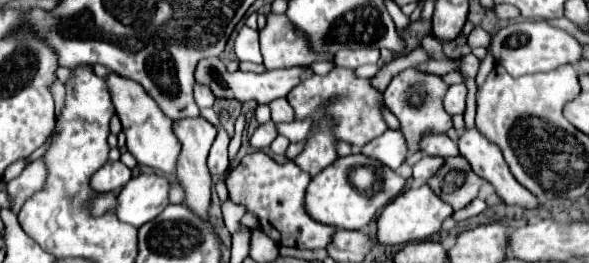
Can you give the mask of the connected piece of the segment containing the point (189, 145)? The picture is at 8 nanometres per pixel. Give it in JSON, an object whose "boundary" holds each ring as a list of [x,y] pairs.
{"boundary":[[[195,117],[195,119],[181,119],[173,123],[173,131],[181,143],[181,155],[179,155],[179,163],[177,163],[177,181],[181,185],[181,189],[185,191],[185,201],[183,205],[189,207],[195,215],[199,215],[199,219],[209,221],[209,207],[211,207],[211,175],[207,169],[207,155],[211,149],[211,143],[217,135],[217,129],[205,121],[203,117]]]}

